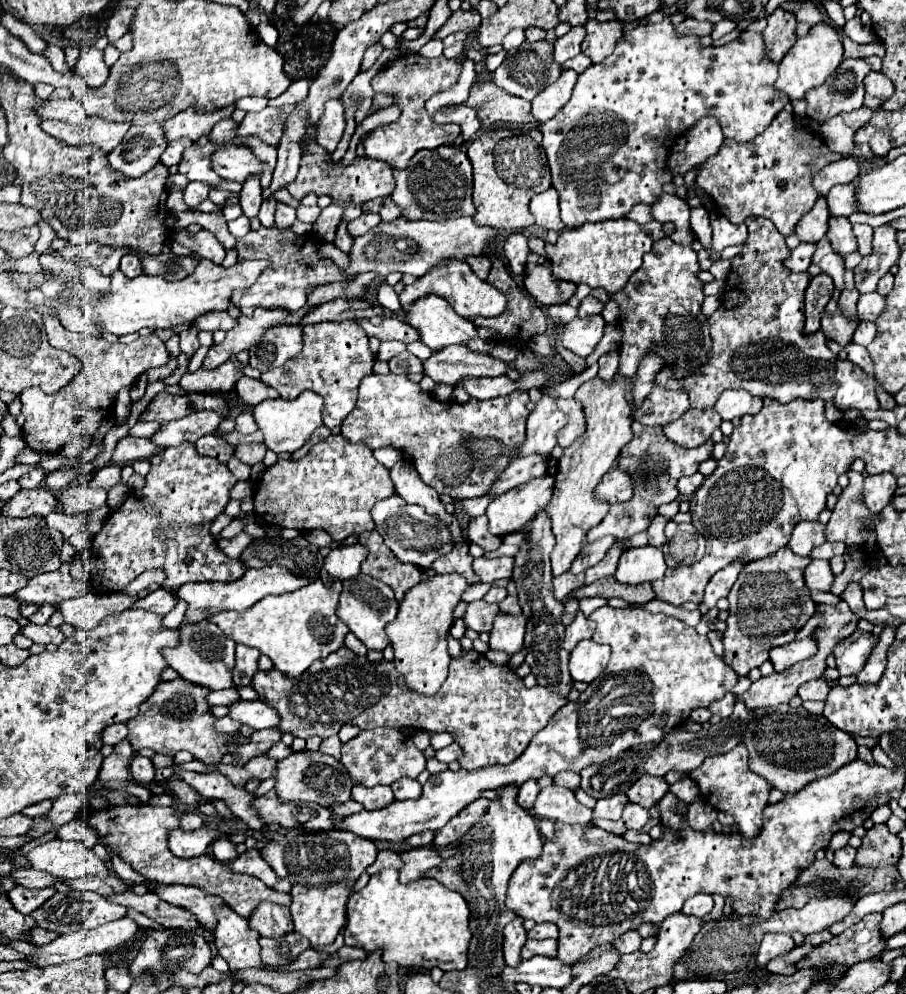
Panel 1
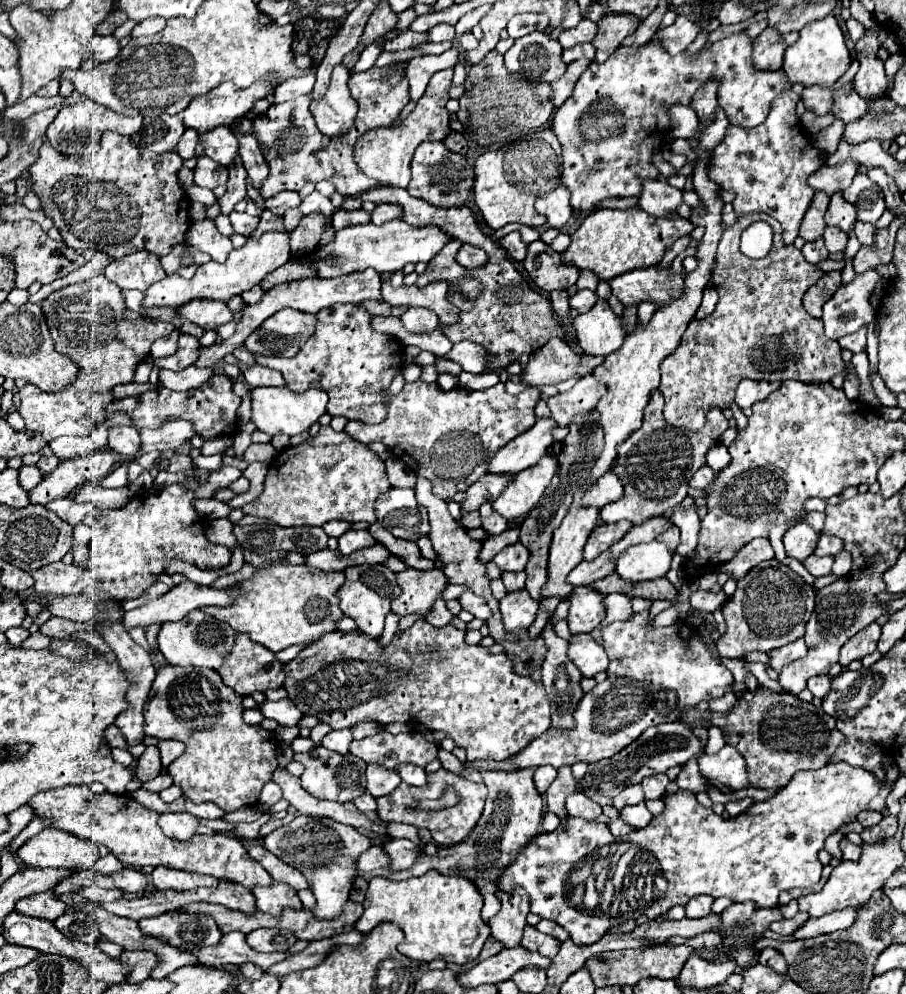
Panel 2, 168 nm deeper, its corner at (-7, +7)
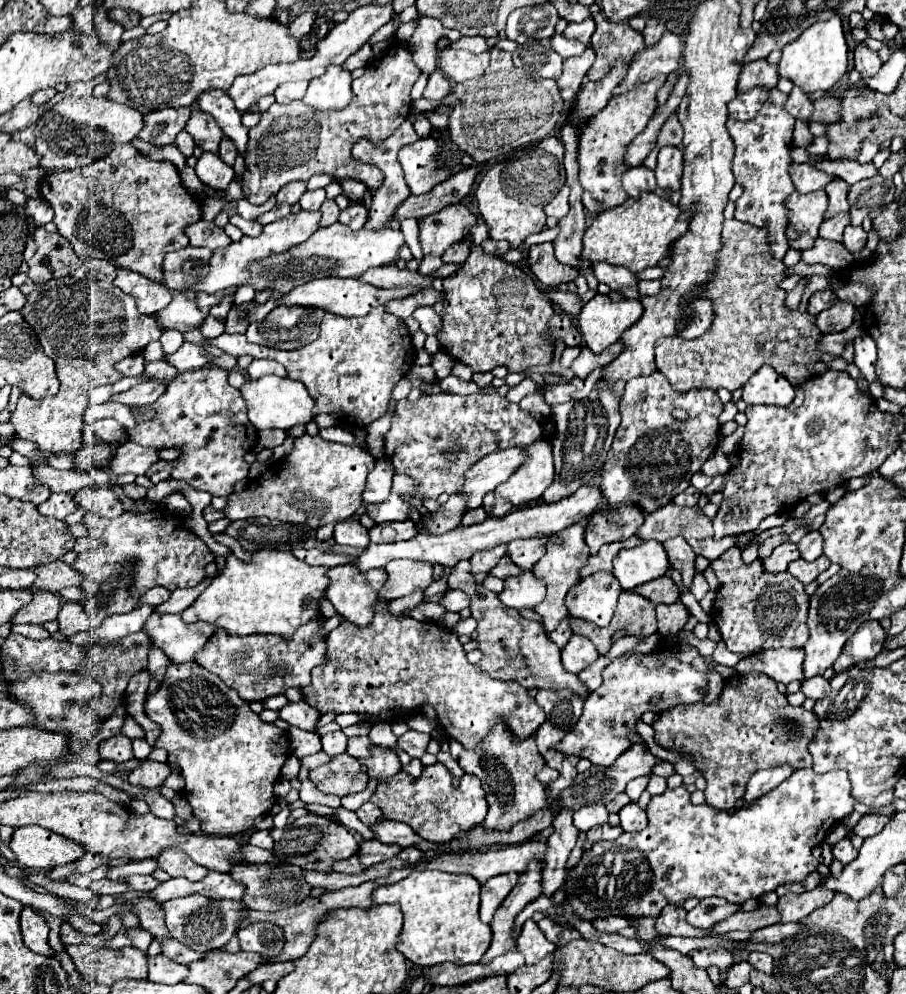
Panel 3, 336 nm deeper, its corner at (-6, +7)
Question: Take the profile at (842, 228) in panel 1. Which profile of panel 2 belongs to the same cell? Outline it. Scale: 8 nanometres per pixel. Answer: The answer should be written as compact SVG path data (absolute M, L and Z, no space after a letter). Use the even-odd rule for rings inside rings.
M834 193L830 197L830 205L828 205L828 211L826 211L826 225L836 225L840 227L842 231L850 231L856 223L856 209L854 205L850 205L842 193Z

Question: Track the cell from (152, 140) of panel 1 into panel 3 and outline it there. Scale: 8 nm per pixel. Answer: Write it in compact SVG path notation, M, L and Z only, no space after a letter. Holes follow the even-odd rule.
M191 107L161 109L161 111L147 113L143 117L145 127L139 133L139 139L153 145L171 145L177 133L185 129L189 117L191 117Z

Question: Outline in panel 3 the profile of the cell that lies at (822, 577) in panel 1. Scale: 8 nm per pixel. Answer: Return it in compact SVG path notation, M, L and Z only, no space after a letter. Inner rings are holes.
M821 555L817 561L797 559L797 561L789 563L789 569L787 569L787 571L789 571L793 577L797 577L803 585L809 585L809 583L815 581L817 575L823 573L829 565L831 565L831 561L829 561L825 555Z

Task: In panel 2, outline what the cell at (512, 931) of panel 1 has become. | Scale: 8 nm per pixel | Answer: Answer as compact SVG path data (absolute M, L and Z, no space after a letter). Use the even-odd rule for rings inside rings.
M514 887L512 891L498 891L496 897L500 899L502 907L494 917L488 919L492 937L502 941L506 947L516 947L526 927L526 915L530 913L526 891Z

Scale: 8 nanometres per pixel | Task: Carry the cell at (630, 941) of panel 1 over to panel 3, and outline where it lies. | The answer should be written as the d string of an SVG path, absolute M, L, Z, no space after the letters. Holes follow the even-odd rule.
M605 917L605 919L595 919L593 925L607 933L619 933L621 929L629 927L629 921L625 921L623 917Z

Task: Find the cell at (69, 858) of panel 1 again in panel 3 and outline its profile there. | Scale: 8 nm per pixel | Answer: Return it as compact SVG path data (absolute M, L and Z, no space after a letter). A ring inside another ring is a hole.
M41 827L15 829L9 847L17 857L17 863L27 869L51 869L57 865L67 865L87 853L75 841Z

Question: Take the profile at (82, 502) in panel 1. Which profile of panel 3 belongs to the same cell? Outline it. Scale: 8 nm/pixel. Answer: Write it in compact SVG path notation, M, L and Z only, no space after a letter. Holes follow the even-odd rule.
M87 487L73 495L75 503L83 509L103 515L103 517L119 517L123 509L123 501L111 487Z

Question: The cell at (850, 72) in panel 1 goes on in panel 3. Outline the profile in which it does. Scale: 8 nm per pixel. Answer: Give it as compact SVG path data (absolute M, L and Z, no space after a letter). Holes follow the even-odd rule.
M793 87L789 101L785 103L785 109L795 117L795 119L809 119L813 115L813 101L809 99L809 95L803 89Z

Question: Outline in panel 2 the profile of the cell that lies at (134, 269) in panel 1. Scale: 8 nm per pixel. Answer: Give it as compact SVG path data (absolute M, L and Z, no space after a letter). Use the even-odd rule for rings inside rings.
M138 251L112 261L106 267L104 275L120 289L138 289L138 291L146 291L152 283L166 277L158 257L146 251Z

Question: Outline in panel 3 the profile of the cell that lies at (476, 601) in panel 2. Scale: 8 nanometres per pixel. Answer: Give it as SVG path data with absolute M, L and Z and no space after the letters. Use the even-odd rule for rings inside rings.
M447 589L445 597L439 601L447 611L461 611L465 607L471 605L471 597L463 591L455 591L455 589Z

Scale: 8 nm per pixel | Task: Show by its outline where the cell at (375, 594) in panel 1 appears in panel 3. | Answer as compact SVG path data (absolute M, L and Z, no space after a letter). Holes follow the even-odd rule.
M339 565L329 569L327 577L331 579L331 583L325 591L325 597L333 603L337 613L357 627L369 625L379 603L375 585L385 585L387 571L369 569L361 573L353 565Z

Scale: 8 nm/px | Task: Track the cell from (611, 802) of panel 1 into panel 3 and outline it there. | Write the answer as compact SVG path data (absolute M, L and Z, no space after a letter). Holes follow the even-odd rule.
M637 777L637 779L633 779L633 781L627 785L625 793L629 795L629 799L631 799L633 803L637 803L639 797L641 797L641 793L645 791L645 787L647 787L647 777Z

